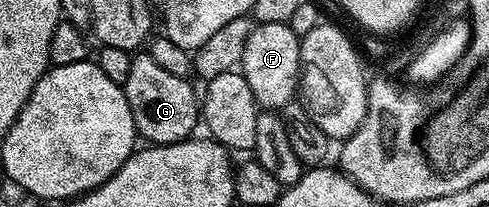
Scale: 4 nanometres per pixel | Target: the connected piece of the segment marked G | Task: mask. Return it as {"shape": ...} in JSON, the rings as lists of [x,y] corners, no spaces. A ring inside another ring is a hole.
{"shape":[[[142,51],[132,56],[132,71],[128,71],[128,79],[125,83],[126,98],[128,107],[132,107],[132,119],[139,138],[150,145],[175,145],[178,141],[187,140],[194,128],[200,125],[200,97],[190,86],[191,82],[180,75],[171,75],[169,71],[164,71],[156,59],[150,57],[149,52]]]}

